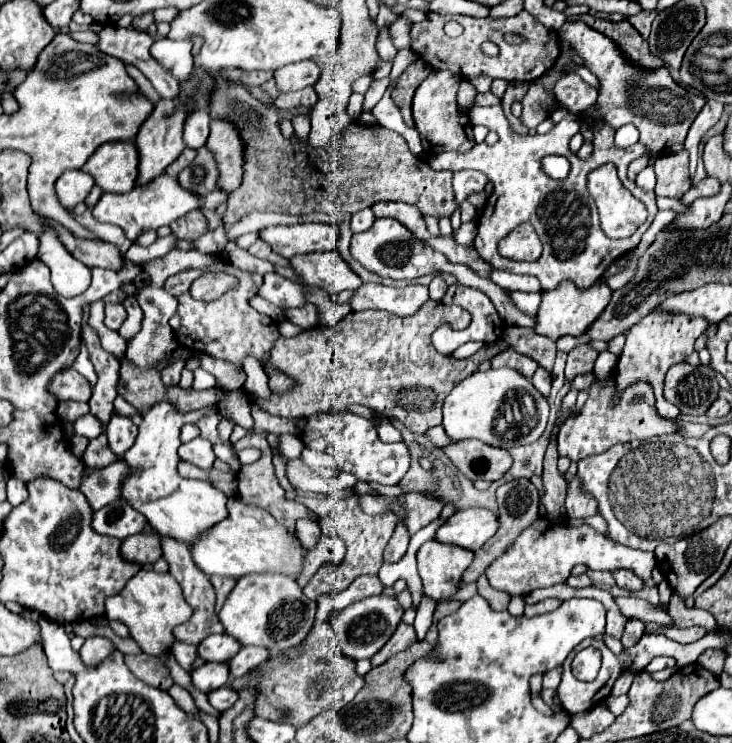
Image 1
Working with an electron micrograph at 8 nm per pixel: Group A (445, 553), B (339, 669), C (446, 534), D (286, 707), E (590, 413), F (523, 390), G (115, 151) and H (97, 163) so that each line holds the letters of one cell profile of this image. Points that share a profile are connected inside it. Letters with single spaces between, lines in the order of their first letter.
A
B D
C
E
F
G H

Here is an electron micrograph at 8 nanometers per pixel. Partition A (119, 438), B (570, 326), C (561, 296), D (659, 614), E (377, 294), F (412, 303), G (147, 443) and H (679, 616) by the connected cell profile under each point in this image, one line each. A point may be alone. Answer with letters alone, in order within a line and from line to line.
A
B C
D
E F
G
H

